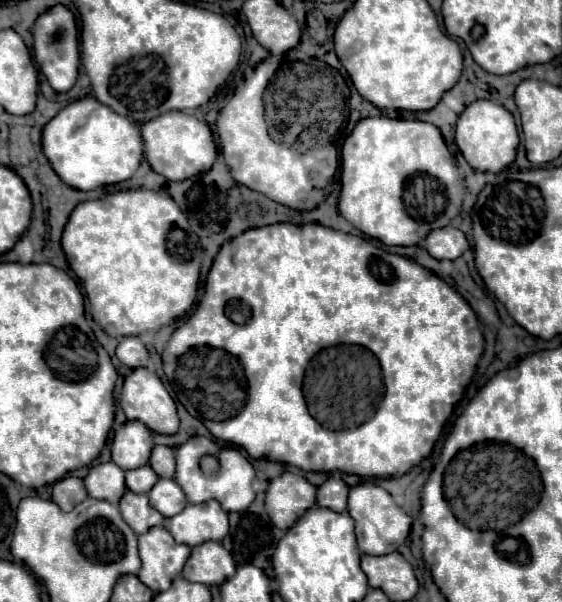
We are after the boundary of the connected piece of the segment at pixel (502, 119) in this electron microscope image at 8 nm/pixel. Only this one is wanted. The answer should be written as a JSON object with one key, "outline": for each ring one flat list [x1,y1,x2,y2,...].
{"outline":[[475,100,465,108,463,114,459,114,457,130,455,130,455,142,459,150,463,152,465,160,479,172,501,172,507,168,515,156,519,146,519,132,513,114,503,108,497,102,491,100]]}

